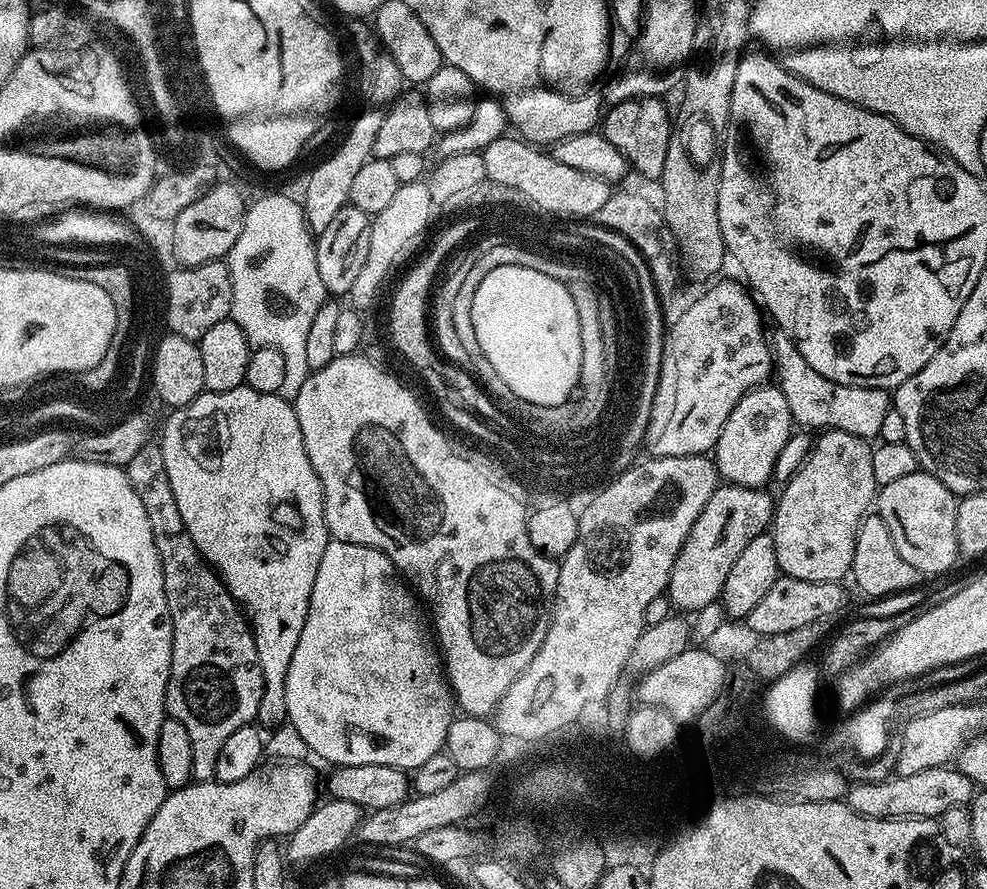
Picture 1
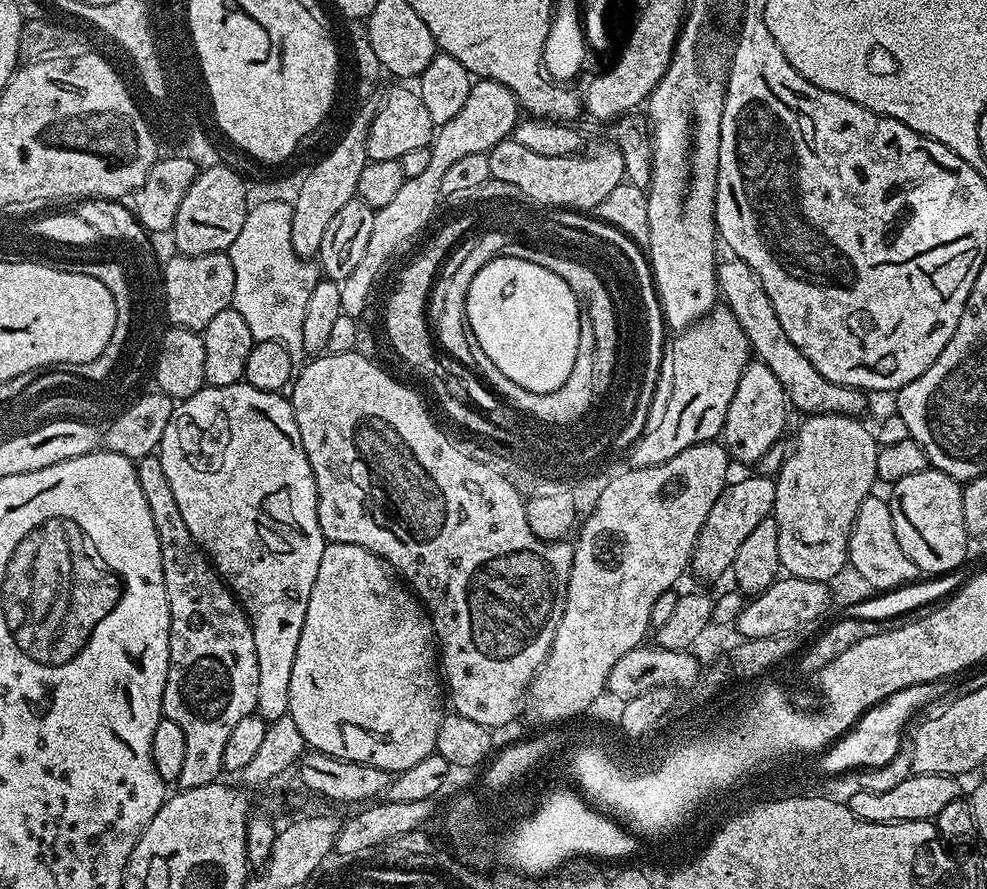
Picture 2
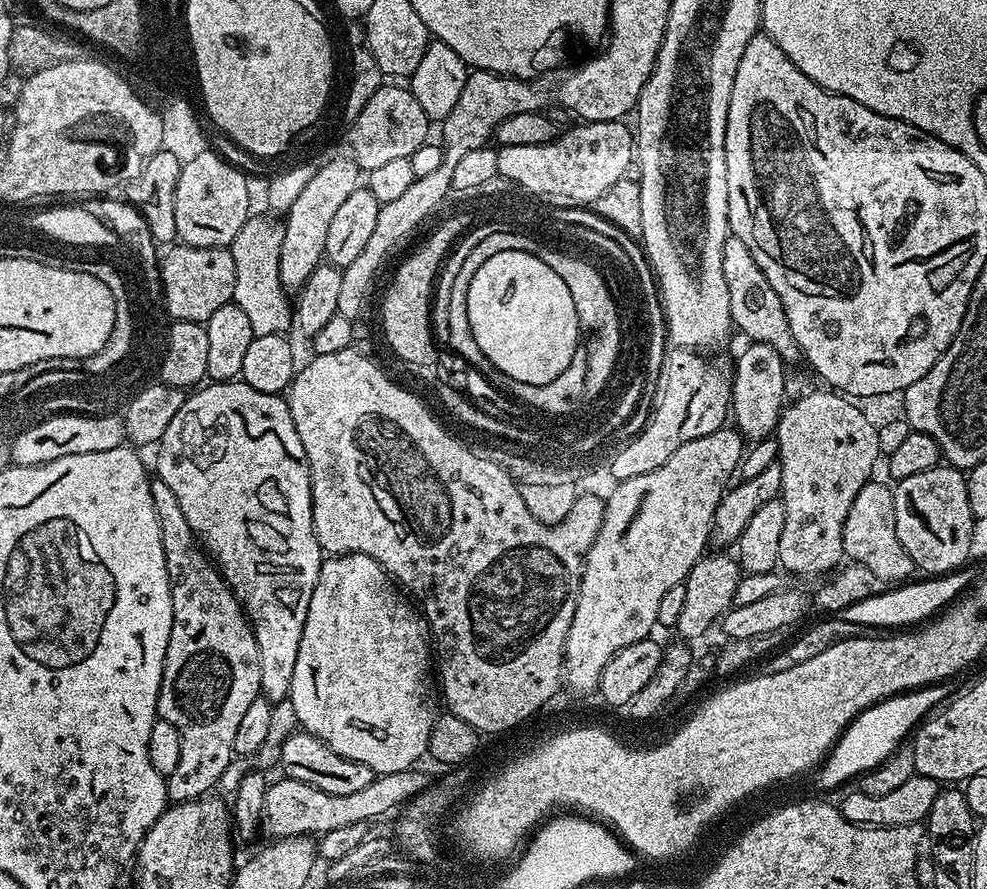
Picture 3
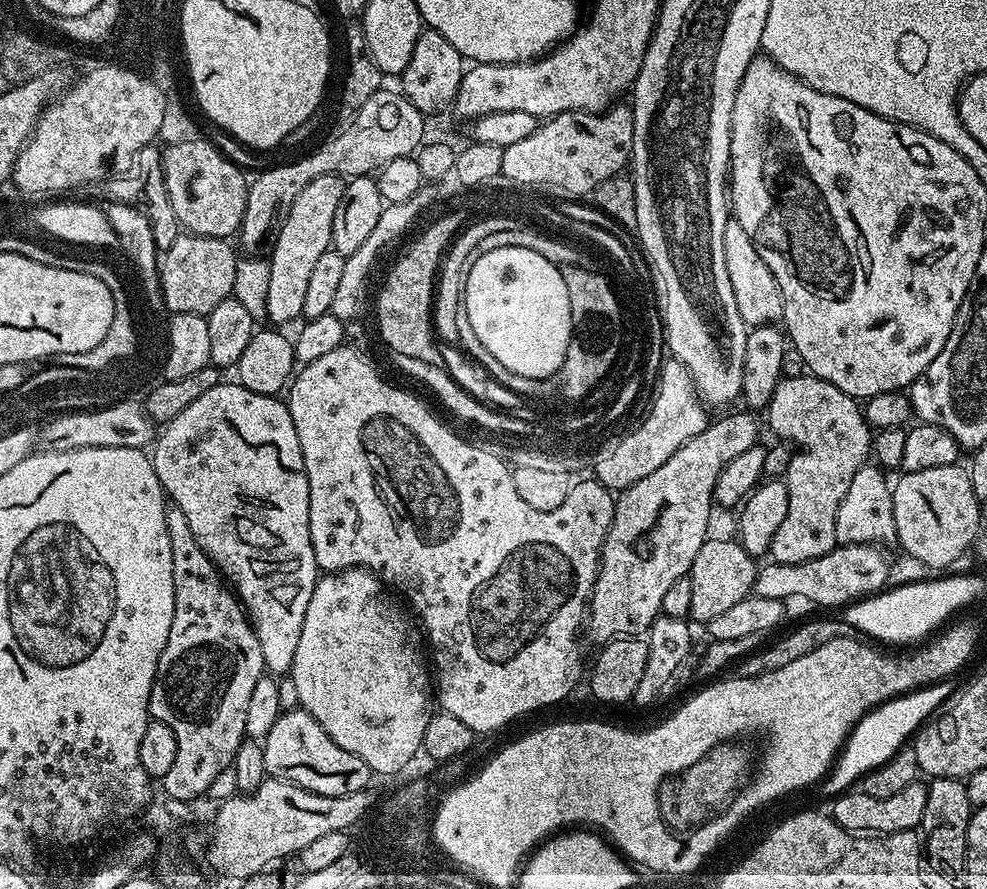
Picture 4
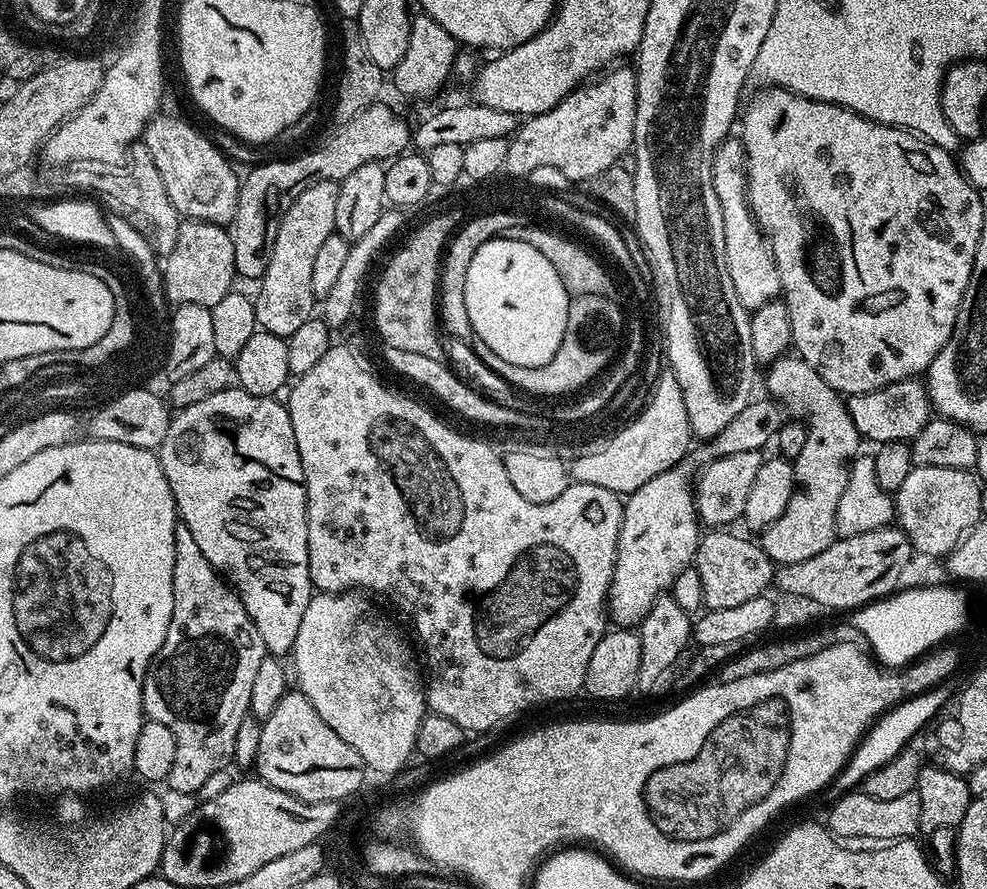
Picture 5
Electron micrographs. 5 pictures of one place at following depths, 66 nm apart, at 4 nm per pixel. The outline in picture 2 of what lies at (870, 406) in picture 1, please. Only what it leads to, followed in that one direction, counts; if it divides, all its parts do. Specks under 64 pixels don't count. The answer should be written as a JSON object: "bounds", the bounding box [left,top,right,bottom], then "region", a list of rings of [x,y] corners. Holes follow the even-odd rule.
{"bounds":[716,258,869,417],"region":[[[735,258],[721,259],[716,269],[716,282],[723,303],[732,313],[748,336],[751,351],[774,373],[774,378],[782,382],[782,390],[788,397],[789,405],[800,414],[817,412],[833,412],[843,416],[863,417],[864,407],[869,397],[861,389],[842,386],[827,380],[810,361],[786,338],[786,330],[782,330],[782,322],[778,322],[778,314],[774,314],[774,302],[766,294],[758,274],[746,266],[746,262]]]}

